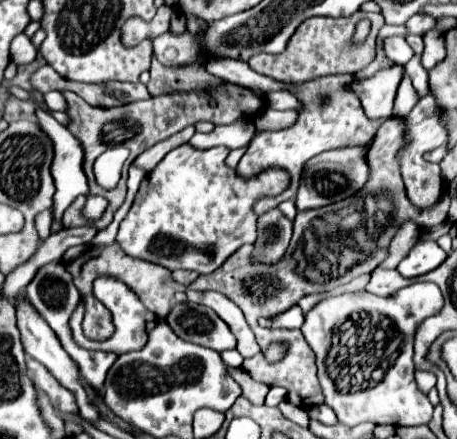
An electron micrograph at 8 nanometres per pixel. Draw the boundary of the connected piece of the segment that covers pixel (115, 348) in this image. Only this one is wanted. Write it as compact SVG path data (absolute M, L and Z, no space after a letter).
M101 277L93 283L93 295L113 313L113 323L115 323L115 333L107 339L107 341L89 341L83 331L81 331L81 317L83 317L83 299L79 303L79 307L73 311L71 319L69 319L69 327L71 327L71 335L75 339L75 343L79 343L79 347L83 349L101 349L101 351L113 351L117 355L123 355L131 349L141 349L147 343L147 327L145 327L145 315L147 309L143 307L143 303L139 303L137 295L131 293L129 287L125 287L123 283L111 279L111 277Z

